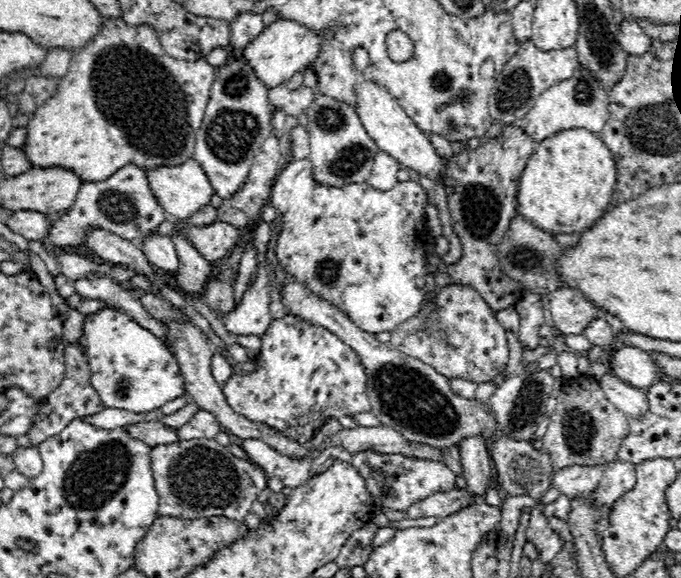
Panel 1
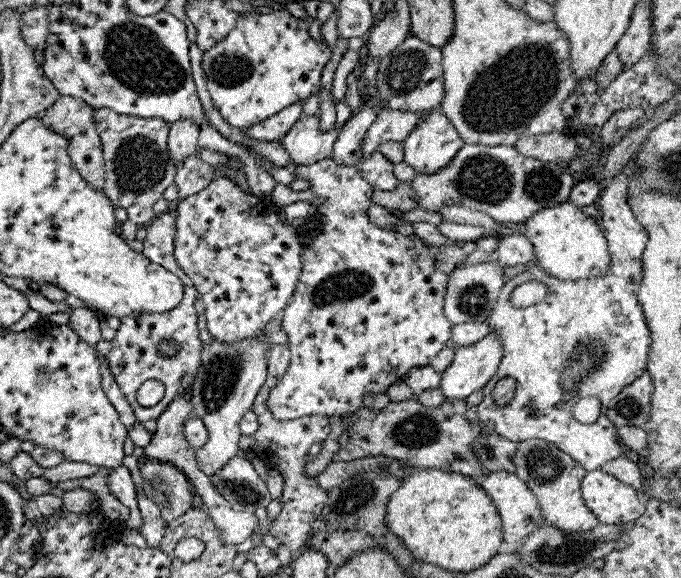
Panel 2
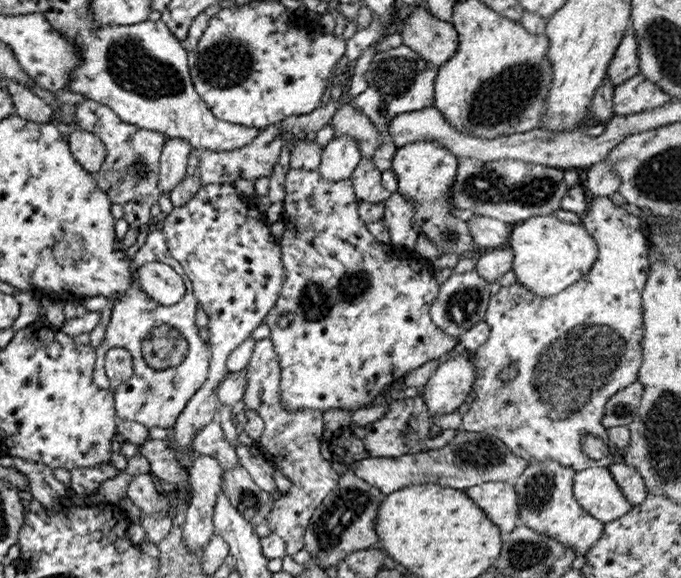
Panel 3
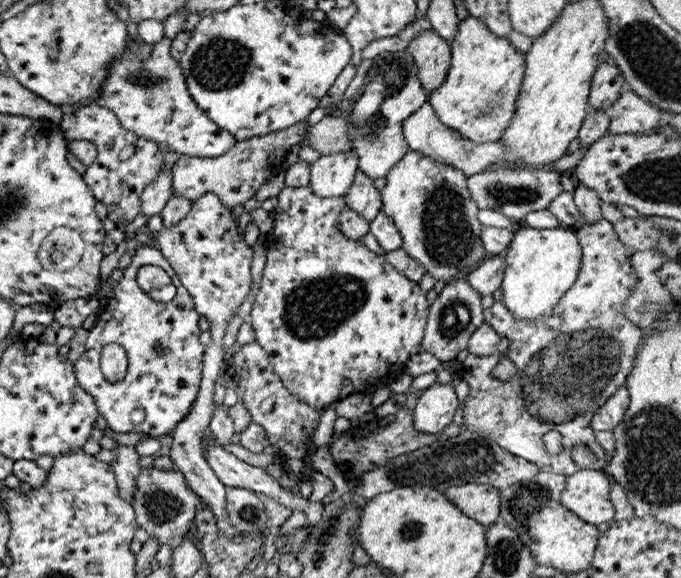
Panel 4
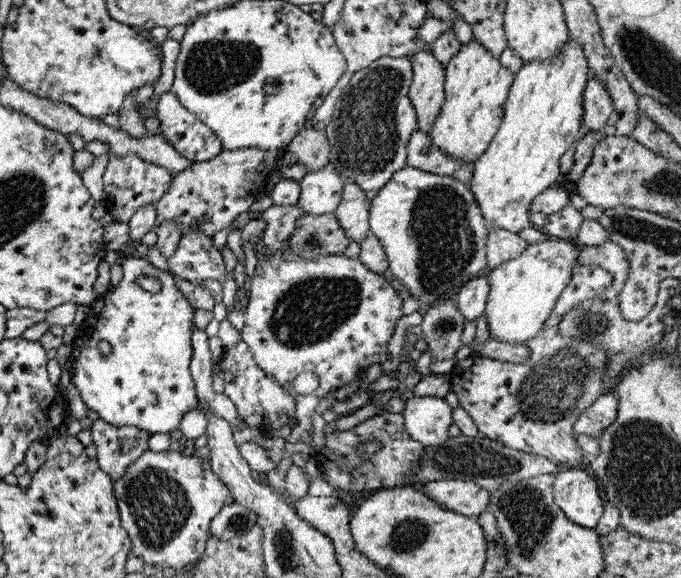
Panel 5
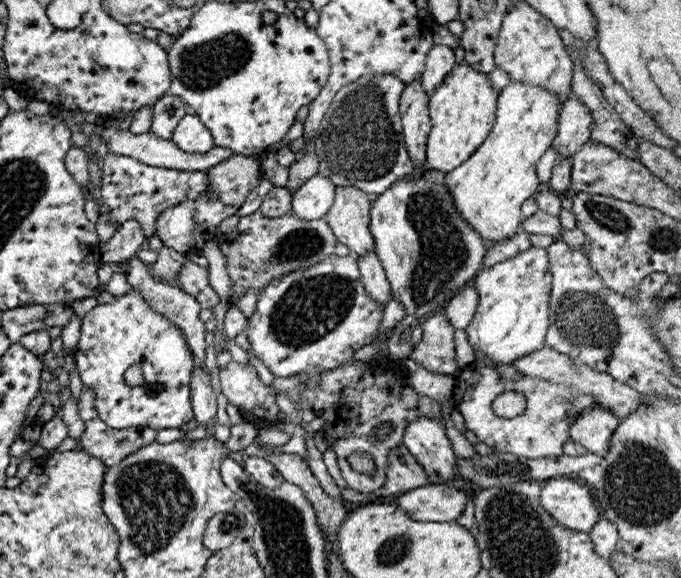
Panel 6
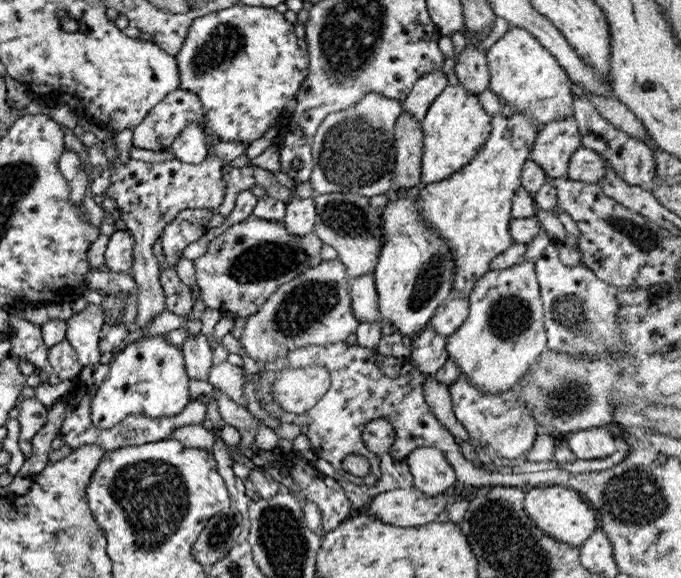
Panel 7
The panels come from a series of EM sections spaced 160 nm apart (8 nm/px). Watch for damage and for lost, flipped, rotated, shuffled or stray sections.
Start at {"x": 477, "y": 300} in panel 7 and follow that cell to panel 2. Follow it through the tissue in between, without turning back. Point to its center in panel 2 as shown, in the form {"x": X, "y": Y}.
{"x": 569, "y": 246}

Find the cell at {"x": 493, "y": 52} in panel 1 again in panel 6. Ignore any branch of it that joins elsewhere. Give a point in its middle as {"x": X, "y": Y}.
{"x": 539, "y": 433}

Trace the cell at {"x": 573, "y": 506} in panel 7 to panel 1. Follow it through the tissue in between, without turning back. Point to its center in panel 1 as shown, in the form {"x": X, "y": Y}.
{"x": 556, "y": 20}

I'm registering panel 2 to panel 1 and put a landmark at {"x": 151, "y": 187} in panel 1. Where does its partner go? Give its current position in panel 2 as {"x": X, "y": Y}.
{"x": 435, "y": 96}

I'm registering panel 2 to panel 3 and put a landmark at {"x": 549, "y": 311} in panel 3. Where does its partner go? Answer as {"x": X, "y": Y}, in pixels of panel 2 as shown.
{"x": 549, "y": 312}

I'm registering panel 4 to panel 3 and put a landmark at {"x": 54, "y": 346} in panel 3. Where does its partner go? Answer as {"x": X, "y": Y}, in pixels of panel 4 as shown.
{"x": 54, "y": 347}

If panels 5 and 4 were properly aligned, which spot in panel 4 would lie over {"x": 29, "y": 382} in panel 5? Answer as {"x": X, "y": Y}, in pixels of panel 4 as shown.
{"x": 31, "y": 389}

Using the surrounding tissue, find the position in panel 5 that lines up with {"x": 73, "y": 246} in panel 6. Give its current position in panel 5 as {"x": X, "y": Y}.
{"x": 75, "y": 250}

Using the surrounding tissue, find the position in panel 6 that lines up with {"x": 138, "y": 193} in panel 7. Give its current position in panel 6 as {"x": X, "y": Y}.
{"x": 138, "y": 193}

